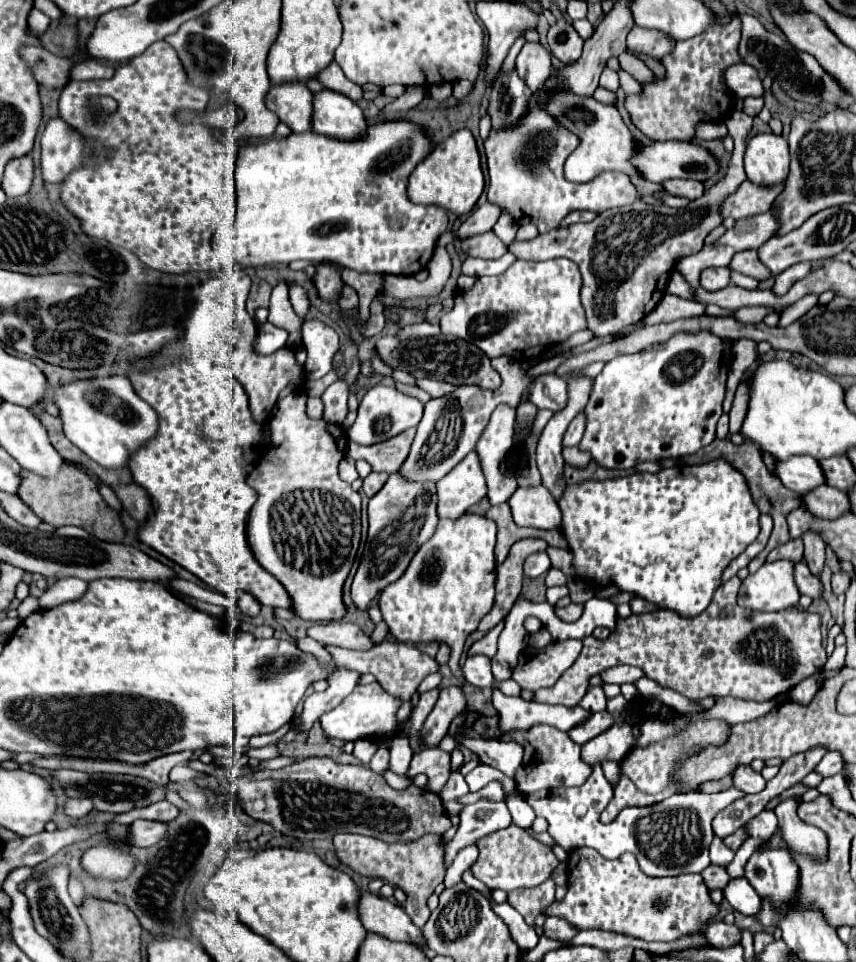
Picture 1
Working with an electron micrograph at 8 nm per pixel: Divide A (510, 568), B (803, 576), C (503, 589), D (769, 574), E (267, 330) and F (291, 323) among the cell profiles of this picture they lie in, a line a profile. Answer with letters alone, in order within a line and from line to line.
A C
B
D
E
F

